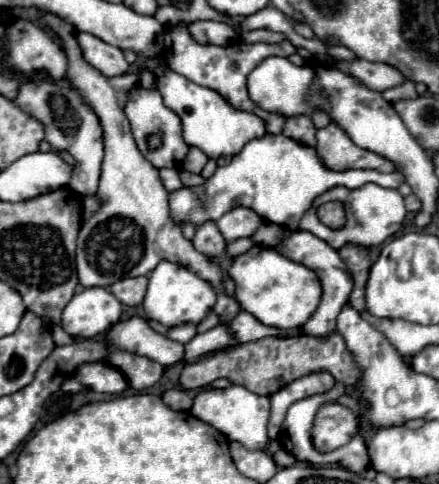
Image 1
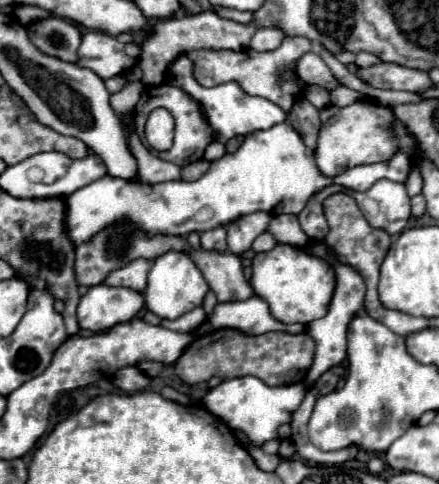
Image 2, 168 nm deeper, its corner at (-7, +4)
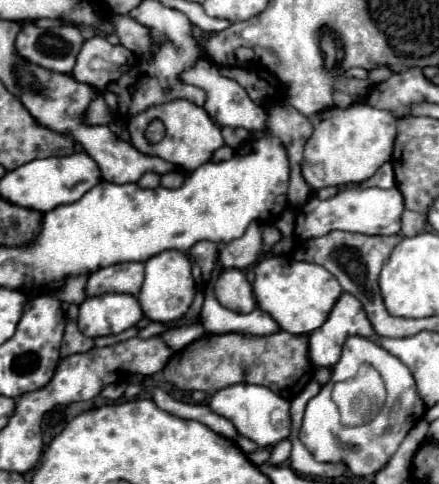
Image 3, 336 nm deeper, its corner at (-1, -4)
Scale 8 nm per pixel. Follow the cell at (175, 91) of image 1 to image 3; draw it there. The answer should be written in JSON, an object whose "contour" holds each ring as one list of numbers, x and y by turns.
{"contour":[[201,58,191,70,181,74,181,80,193,86,199,86,207,92,207,102,205,102,205,110,207,114,219,124,219,126,231,126,231,128,245,128,249,132,261,132,265,128,265,110,259,104,253,104,253,100,249,98,249,94,245,92,243,86,239,86,235,80,225,78,219,74,219,68,211,62]]}

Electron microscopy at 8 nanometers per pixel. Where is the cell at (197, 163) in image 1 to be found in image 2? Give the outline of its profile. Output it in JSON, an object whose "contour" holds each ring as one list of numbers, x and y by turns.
{"contour":[[213,140,209,146,207,146,207,150,205,150,205,160,209,160,209,162,213,162,213,160,217,160,217,158,221,158,225,154,225,146,221,144,221,142,217,142,217,140]]}

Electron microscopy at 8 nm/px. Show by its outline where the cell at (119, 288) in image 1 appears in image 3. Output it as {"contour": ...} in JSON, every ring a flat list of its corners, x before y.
{"contour":[[125,262,107,268,99,268,89,274,89,284,85,284,87,296,101,296,107,292,125,292,137,296,143,284,143,264]]}

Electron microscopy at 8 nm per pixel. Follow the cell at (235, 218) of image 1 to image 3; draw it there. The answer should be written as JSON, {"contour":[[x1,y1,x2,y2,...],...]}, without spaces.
{"contour":[[253,222,241,238,225,244,219,252,219,260,221,260,223,268,245,270,251,264,255,264,259,260,259,256,263,254,261,234,263,234,261,226,257,222]]}

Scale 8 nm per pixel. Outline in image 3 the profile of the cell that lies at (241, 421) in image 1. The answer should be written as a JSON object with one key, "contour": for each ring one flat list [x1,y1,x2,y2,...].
{"contour":[[233,384,221,388,217,394,211,396,209,408,219,416,225,416,233,422,239,434,253,440,257,446,273,448,277,442,285,440,291,430,291,416,289,416,289,402,265,386,255,384]]}

